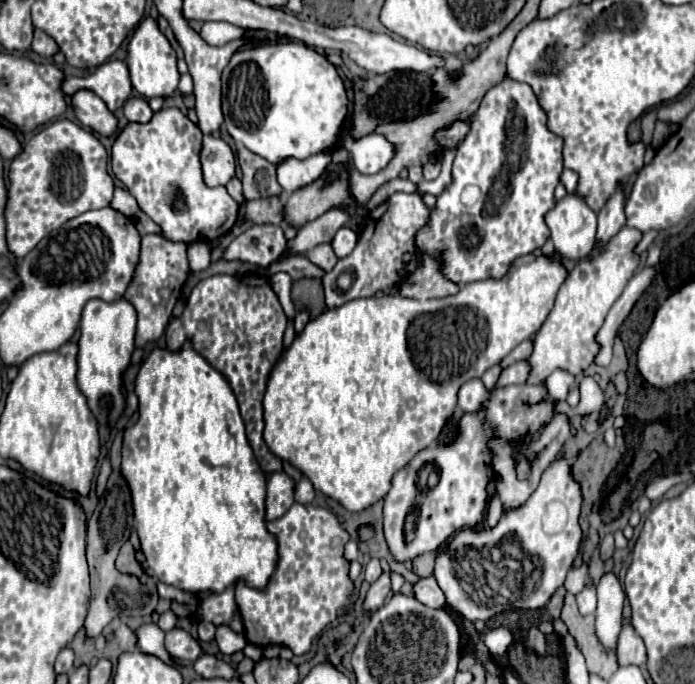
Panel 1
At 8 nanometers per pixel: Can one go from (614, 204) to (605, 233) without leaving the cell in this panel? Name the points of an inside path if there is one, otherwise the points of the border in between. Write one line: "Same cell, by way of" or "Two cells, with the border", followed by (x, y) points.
Same cell, by way of (607, 234)

